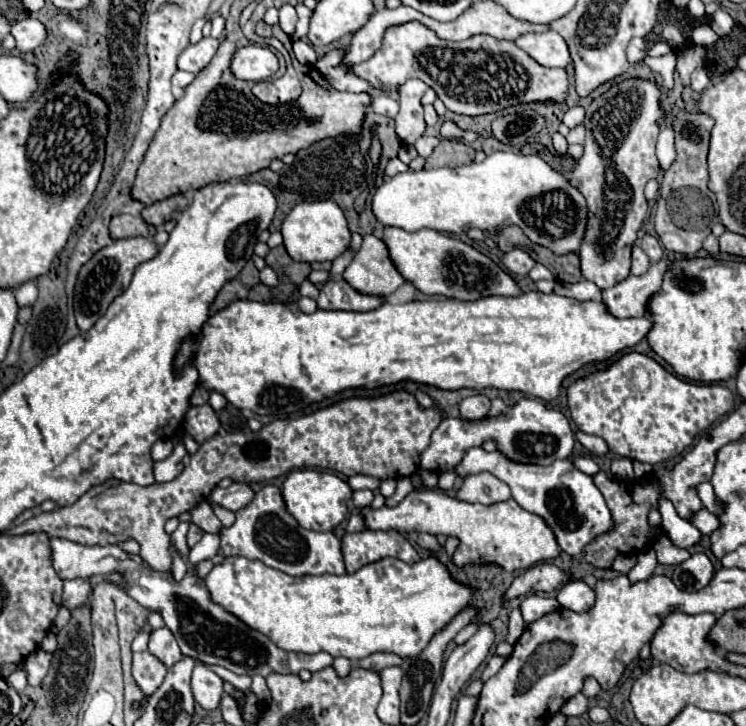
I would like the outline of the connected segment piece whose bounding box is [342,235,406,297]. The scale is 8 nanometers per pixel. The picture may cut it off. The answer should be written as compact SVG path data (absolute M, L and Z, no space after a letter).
M364 235L360 251L354 255L342 277L360 293L380 297L392 295L398 287L406 283L406 279L392 263L386 243L376 235Z

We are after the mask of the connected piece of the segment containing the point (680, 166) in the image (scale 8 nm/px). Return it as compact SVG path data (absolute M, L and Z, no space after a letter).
M678 111L672 119L676 139L676 161L664 173L660 183L660 197L656 201L656 233L664 247L686 257L694 257L702 249L702 241L710 235L712 225L718 221L718 203L714 193L708 189L708 167L706 155L710 145L710 131L714 119L702 111Z

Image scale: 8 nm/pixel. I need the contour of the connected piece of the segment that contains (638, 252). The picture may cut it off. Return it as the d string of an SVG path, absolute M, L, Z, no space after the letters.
M634 247L632 249L632 275L642 275L648 271L648 267L650 267L648 255L640 247Z

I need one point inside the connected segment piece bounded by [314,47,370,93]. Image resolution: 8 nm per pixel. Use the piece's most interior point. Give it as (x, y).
(340, 76)

